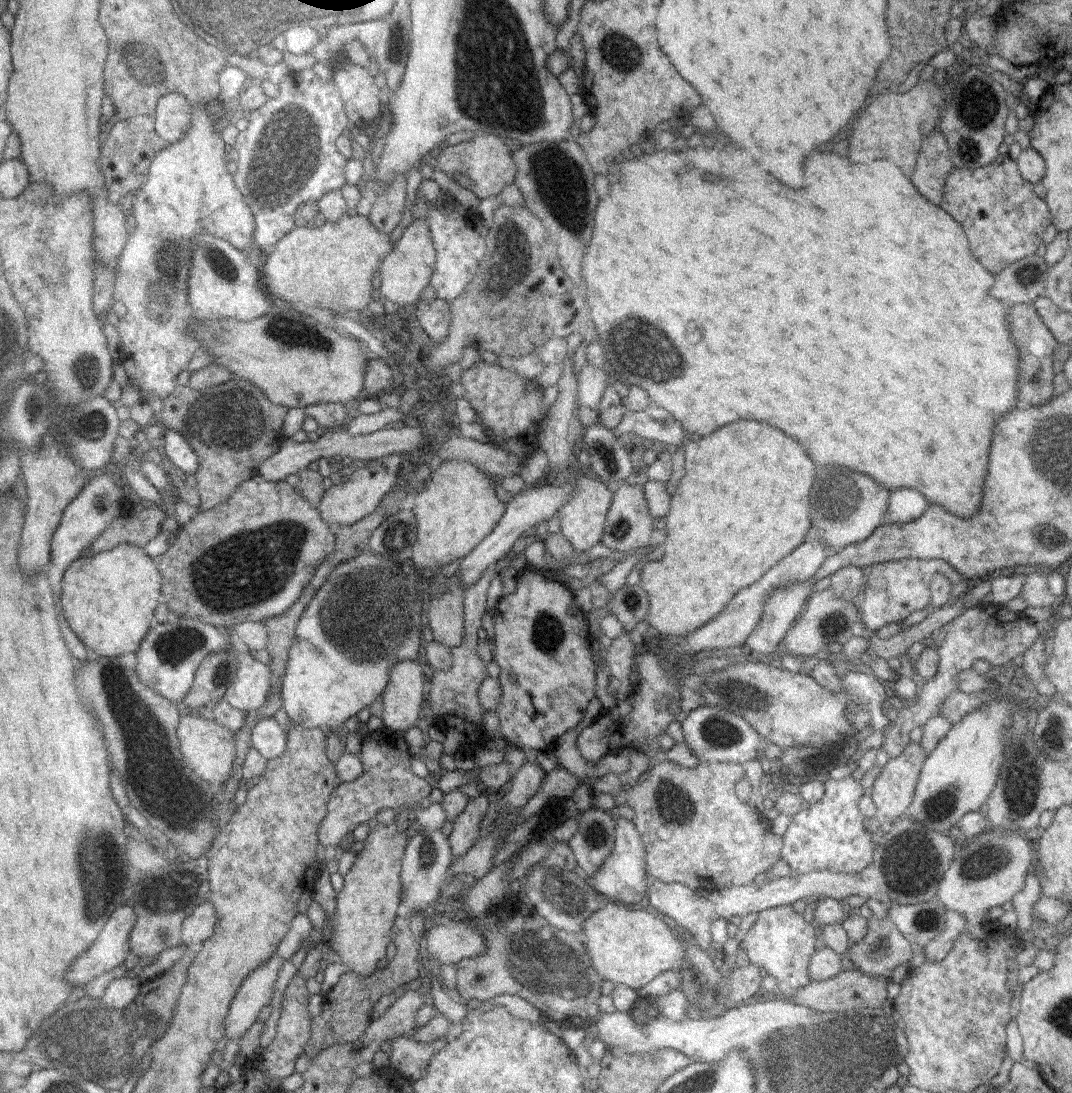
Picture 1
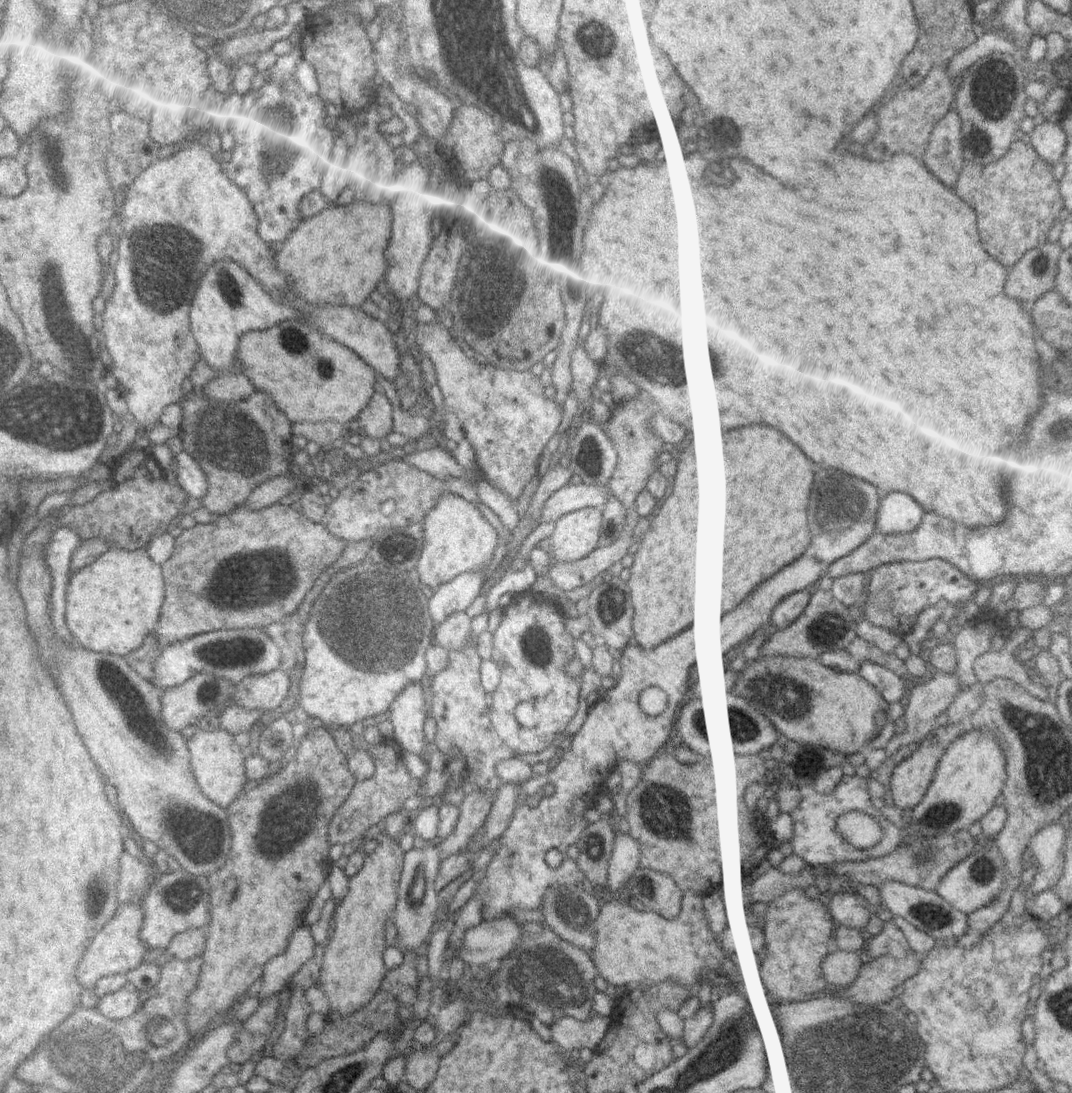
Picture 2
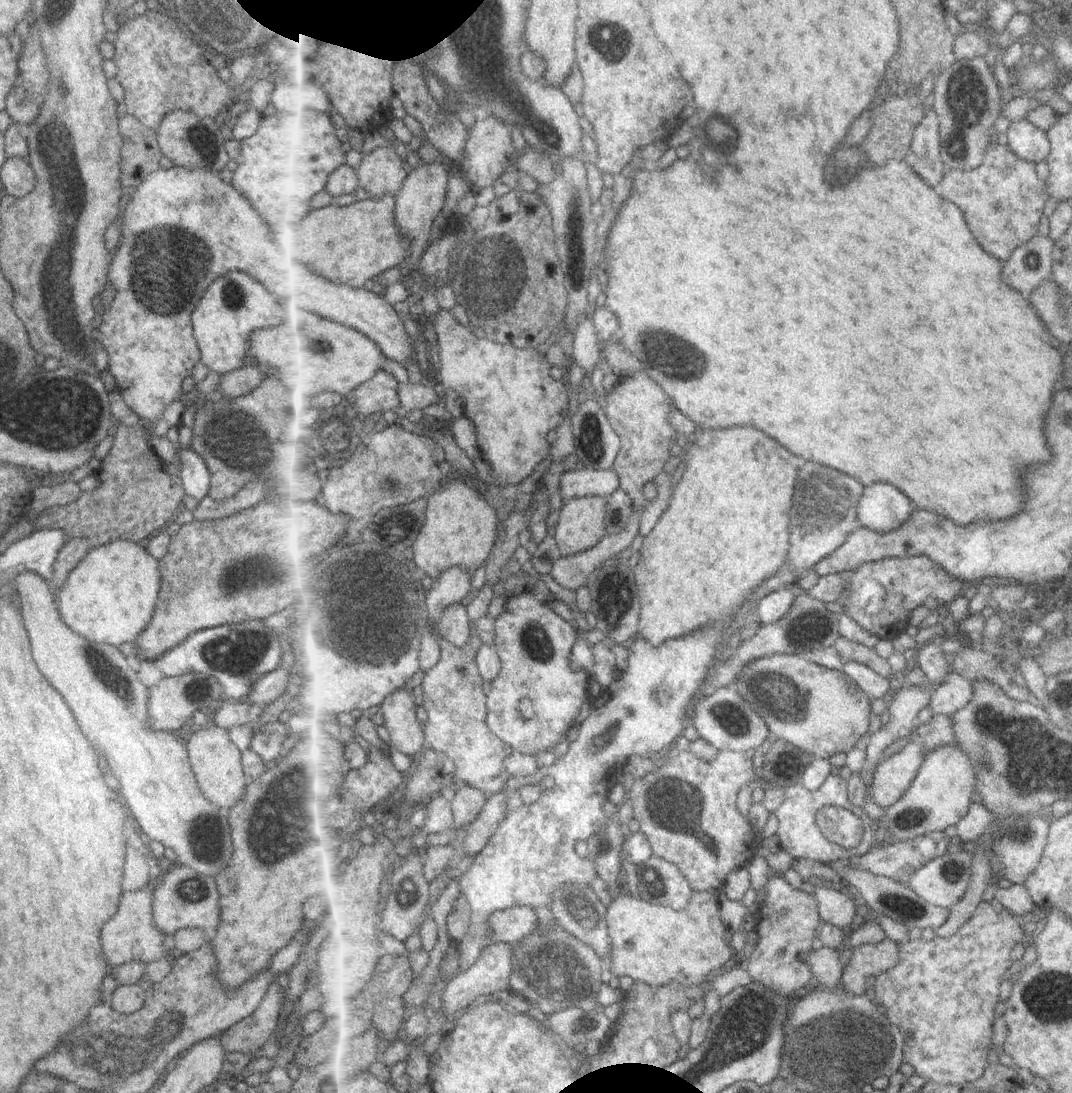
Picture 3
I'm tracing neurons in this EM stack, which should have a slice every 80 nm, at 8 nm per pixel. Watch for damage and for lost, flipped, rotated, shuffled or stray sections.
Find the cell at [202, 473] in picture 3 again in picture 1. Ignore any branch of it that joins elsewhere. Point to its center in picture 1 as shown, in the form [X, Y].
[185, 460]

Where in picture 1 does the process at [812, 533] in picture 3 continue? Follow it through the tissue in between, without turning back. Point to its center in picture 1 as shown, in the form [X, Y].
[847, 507]

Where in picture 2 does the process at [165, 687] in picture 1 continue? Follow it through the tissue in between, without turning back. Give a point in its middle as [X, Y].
[233, 654]

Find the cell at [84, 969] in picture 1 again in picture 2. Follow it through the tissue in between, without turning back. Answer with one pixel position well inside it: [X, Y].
[116, 950]

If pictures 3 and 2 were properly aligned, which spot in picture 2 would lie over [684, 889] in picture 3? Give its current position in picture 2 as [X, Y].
[674, 894]

